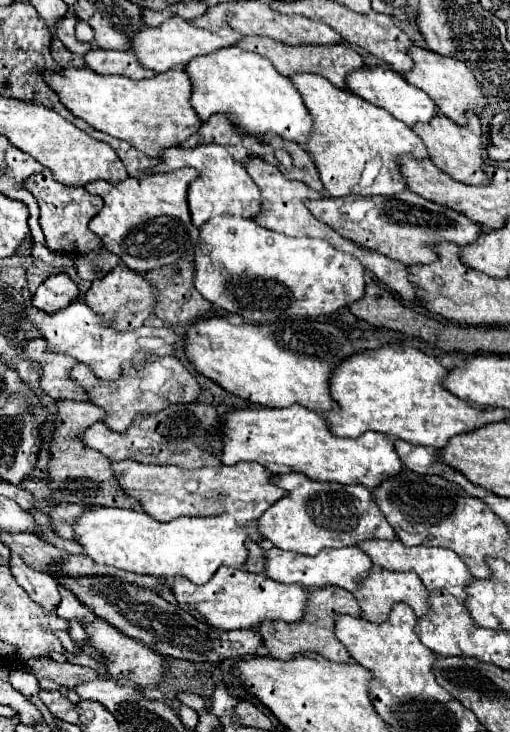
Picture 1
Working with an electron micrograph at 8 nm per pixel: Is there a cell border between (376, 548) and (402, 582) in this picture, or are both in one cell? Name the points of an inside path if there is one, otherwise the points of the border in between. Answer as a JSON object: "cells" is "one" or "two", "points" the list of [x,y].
{"cells":"two","points":[[373,565],[383,567],[388,571],[414,572],[418,577],[420,577],[422,583],[429,589],[429,592]]}

